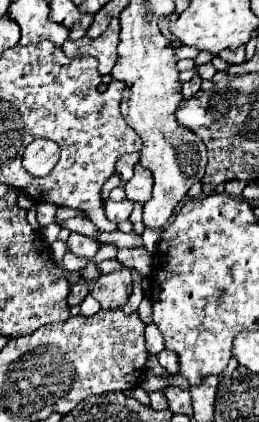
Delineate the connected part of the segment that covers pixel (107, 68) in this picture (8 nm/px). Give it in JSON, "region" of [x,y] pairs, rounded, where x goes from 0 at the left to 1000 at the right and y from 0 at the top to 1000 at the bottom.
{"region":[[[436,43],[413,76],[382,90],[320,85],[290,100],[259,95],[236,118],[259,137],[320,137],[359,133],[382,142],[382,171],[421,175],[452,147],[452,109],[459,109],[459,43]]]}

